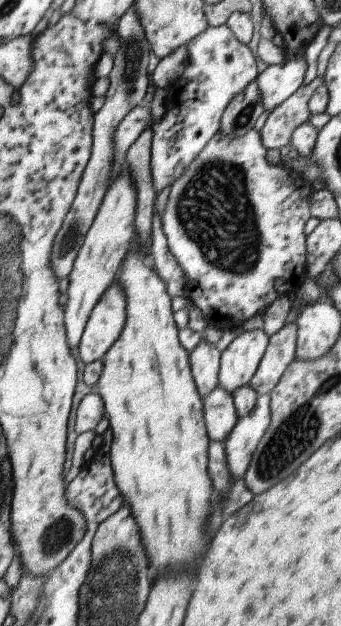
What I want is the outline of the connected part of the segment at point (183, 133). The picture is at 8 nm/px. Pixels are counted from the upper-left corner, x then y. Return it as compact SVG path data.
M225 23L206 26L206 30L192 38L185 49L186 68L167 92L172 104L164 110L158 122L151 123L148 166L152 188L156 194L170 186L176 178L180 178L186 166L218 131L219 120L228 102L255 80L258 74L252 52L247 45L240 44L232 36Z

